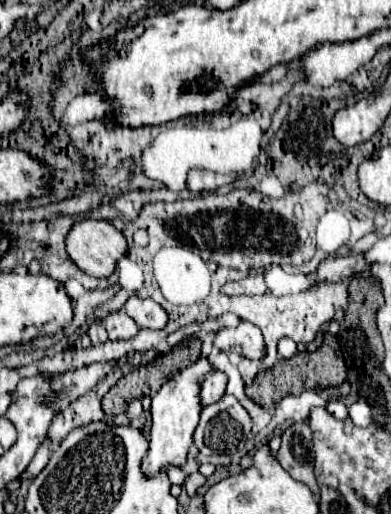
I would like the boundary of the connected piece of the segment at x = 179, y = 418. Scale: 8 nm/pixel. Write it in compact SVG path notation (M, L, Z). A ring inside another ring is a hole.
M201 356L193 364L189 364L185 370L179 370L173 378L169 378L161 386L161 390L153 396L153 404L151 404L153 428L149 434L149 452L143 460L143 472L147 476L153 476L159 470L165 470L169 464L177 464L177 466L185 464L185 456L189 446L193 444L193 432L201 414L201 400L199 400L201 382L209 372L213 372L213 364L209 362L209 358Z

